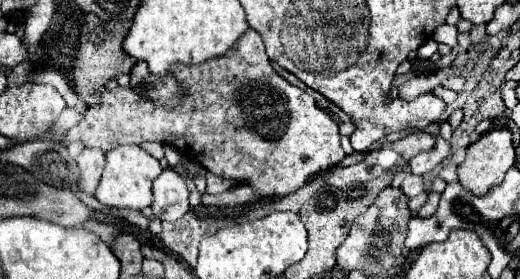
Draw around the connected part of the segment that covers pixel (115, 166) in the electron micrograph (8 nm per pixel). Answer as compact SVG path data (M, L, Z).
M120 146L106 154L106 166L96 190L96 198L104 206L142 210L152 204L152 180L162 172L160 162L140 146Z

